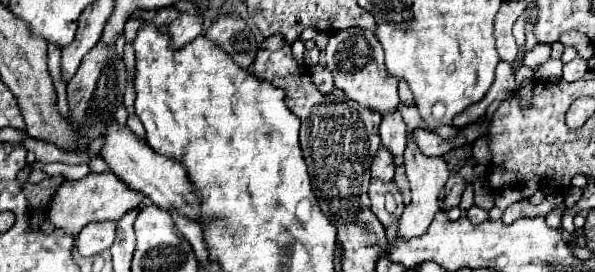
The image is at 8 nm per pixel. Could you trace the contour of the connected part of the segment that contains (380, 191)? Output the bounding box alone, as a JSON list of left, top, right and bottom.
[369,181,405,227]

